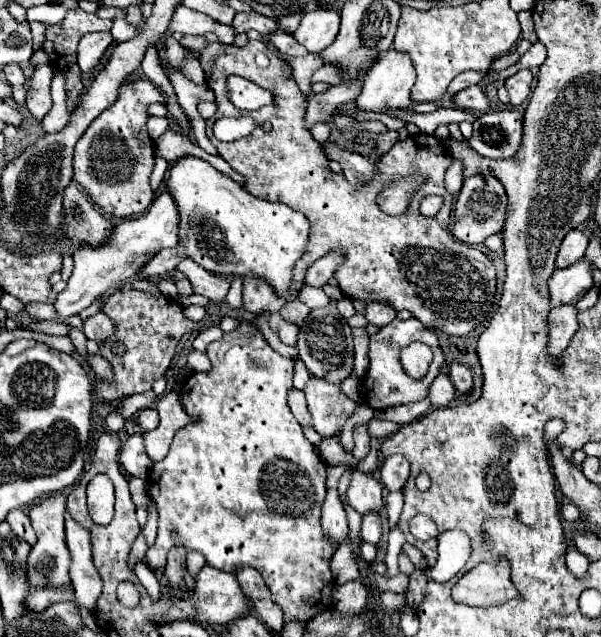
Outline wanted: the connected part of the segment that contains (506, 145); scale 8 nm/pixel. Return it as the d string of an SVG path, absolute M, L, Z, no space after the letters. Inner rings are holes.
M491 111L473 121L471 149L489 159L515 157L523 139L523 113L521 111Z

